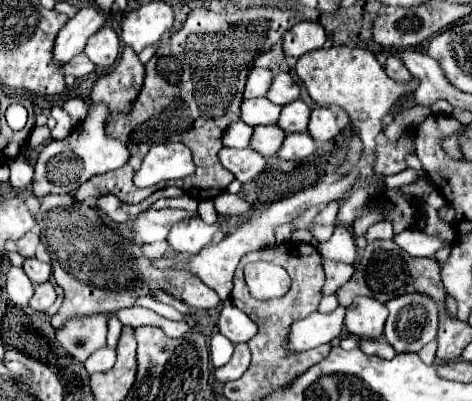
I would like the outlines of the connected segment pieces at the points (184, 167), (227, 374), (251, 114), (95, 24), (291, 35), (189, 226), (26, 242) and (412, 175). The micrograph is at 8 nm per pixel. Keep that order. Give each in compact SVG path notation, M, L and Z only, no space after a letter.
M160 143L150 147L140 167L140 187L168 179L182 179L194 173L192 153L182 143Z
M240 343L236 345L234 349L234 357L230 359L228 365L216 369L216 379L222 381L222 383L228 383L228 381L236 381L244 375L244 371L248 369L250 365L250 349L246 343Z
M266 97L244 99L240 105L240 119L252 127L274 125L280 117L280 107L268 101Z
M96 5L82 7L76 17L72 17L58 33L54 41L54 61L58 65L68 63L72 57L84 51L84 45L90 35L94 35L106 23L106 13L102 13Z
M302 21L284 33L284 55L286 59L300 59L304 53L320 49L326 41L322 25L312 21Z
M200 217L176 223L170 233L168 233L168 245L176 251L176 253L184 253L184 255L196 255L210 239L212 235L218 231L220 223L216 225L206 225Z
M26 233L24 237L22 237L18 242L17 242L17 247L19 253L23 257L32 257L34 256L34 251L36 251L36 245L40 243L40 237L36 235L36 233Z
M408 168L398 174L386 176L385 186L387 189L401 187L415 182L418 178L416 171Z

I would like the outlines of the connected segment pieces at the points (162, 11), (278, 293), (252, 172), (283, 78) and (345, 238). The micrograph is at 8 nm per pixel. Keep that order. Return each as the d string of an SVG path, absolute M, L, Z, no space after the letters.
M154 1L150 5L128 11L122 21L122 41L140 53L144 47L156 45L172 31L174 11L168 3Z
M266 262L248 263L244 276L250 294L258 300L282 297L290 289L290 277L280 265Z
M220 149L220 163L240 181L248 183L266 167L266 159L254 149Z
M278 73L278 75L274 75L266 97L268 99L294 99L296 101L300 97L300 89L288 73Z
M338 225L332 233L332 237L318 245L318 251L324 259L334 259L334 261L340 261L340 263L352 263L354 257L356 257L356 243L354 243L354 237L350 233L350 229Z

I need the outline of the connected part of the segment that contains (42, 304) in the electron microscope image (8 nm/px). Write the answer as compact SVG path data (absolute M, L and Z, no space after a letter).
M48 281L44 285L36 285L34 287L34 295L28 301L28 305L36 311L46 311L52 303L56 301L56 293L54 293L54 285Z

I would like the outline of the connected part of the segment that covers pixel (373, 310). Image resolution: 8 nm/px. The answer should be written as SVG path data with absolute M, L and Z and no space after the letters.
M356 297L356 301L346 309L344 325L360 339L378 339L384 331L388 309L384 303L372 297Z

